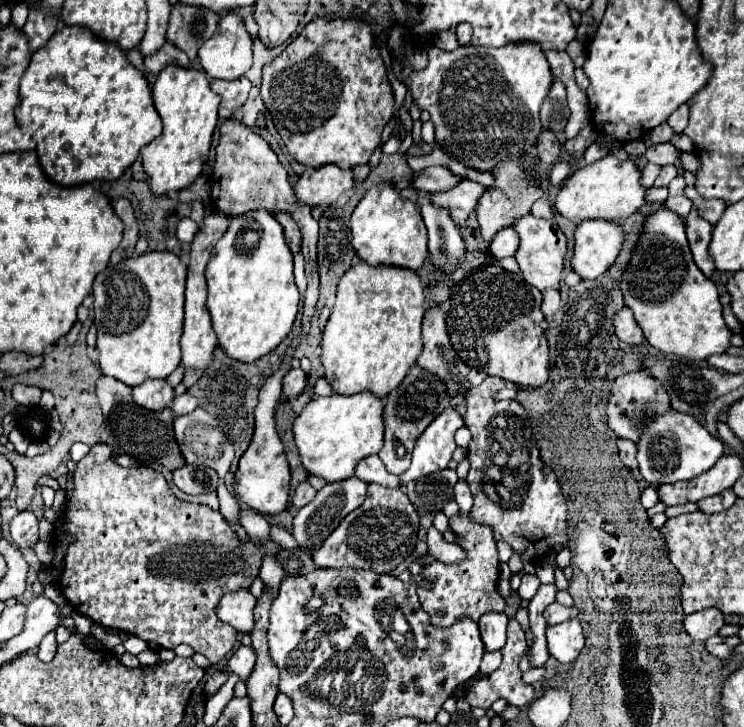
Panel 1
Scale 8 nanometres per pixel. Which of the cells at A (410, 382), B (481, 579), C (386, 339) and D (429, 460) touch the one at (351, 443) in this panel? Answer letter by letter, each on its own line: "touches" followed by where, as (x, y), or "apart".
A: touches (383, 426)
B: apart
C: touches (359, 393)
D: apart

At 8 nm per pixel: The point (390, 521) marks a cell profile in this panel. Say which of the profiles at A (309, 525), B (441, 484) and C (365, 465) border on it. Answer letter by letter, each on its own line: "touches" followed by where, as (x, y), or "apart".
A: touches (342, 519)
B: touches (410, 501)
C: touches (384, 486)

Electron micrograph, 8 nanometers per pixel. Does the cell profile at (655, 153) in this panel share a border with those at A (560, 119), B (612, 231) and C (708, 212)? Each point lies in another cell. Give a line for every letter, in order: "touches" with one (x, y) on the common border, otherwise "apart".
A: apart
B: apart
C: apart

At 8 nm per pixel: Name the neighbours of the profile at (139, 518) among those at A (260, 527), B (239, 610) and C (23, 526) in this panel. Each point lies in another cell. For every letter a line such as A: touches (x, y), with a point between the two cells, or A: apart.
A: touches (258, 542)
B: touches (216, 612)
C: apart

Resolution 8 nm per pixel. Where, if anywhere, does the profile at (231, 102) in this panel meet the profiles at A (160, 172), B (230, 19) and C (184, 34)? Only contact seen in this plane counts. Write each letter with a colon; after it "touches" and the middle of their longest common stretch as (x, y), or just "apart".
A: touches (219, 100)
B: touches (229, 80)
C: apart

